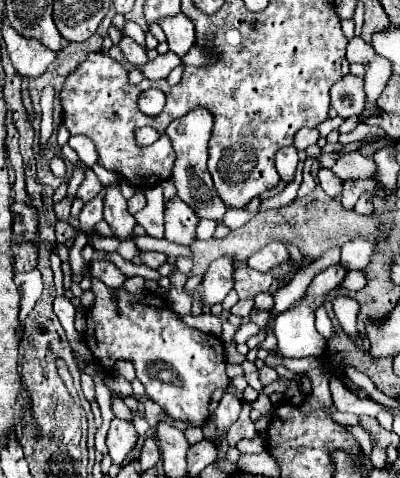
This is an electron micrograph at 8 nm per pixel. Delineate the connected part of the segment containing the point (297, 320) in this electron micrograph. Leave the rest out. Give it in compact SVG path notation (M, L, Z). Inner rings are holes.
M336 264L336 266L330 266L326 268L324 272L320 272L312 284L308 286L306 294L302 296L302 300L298 304L294 304L292 308L280 312L272 322L270 322L270 328L272 328L272 334L276 336L278 340L278 346L274 348L274 352L278 356L284 356L284 358L304 358L304 356L322 356L324 350L326 350L326 340L316 332L314 328L314 314L318 308L324 306L326 302L326 294L330 294L332 290L340 288L344 276L346 276L346 268Z

